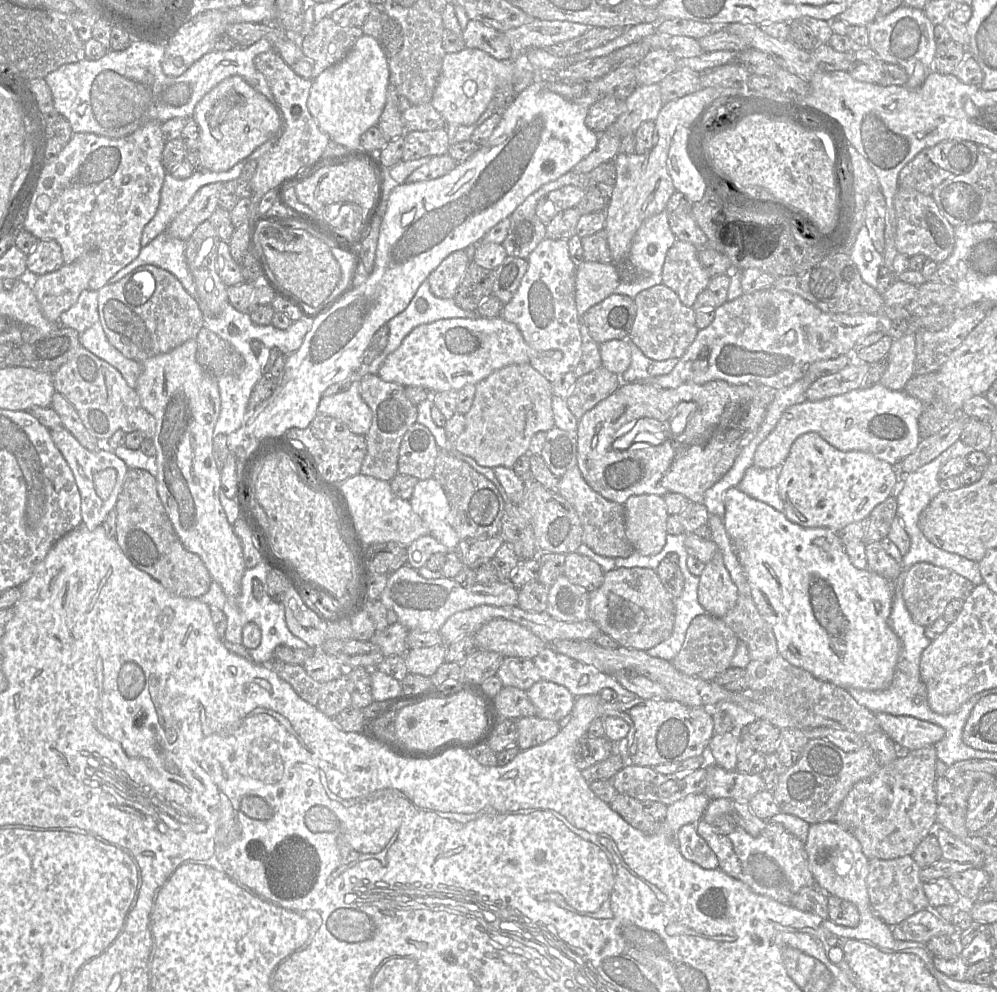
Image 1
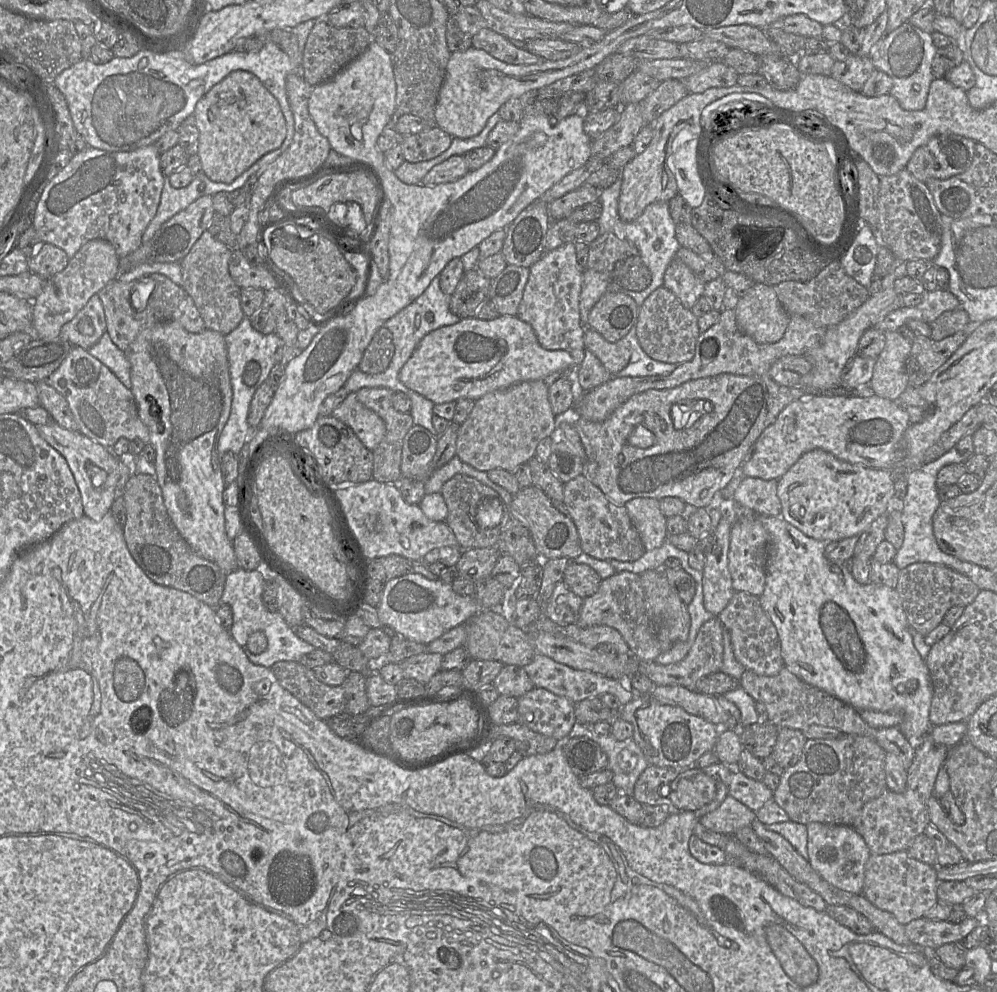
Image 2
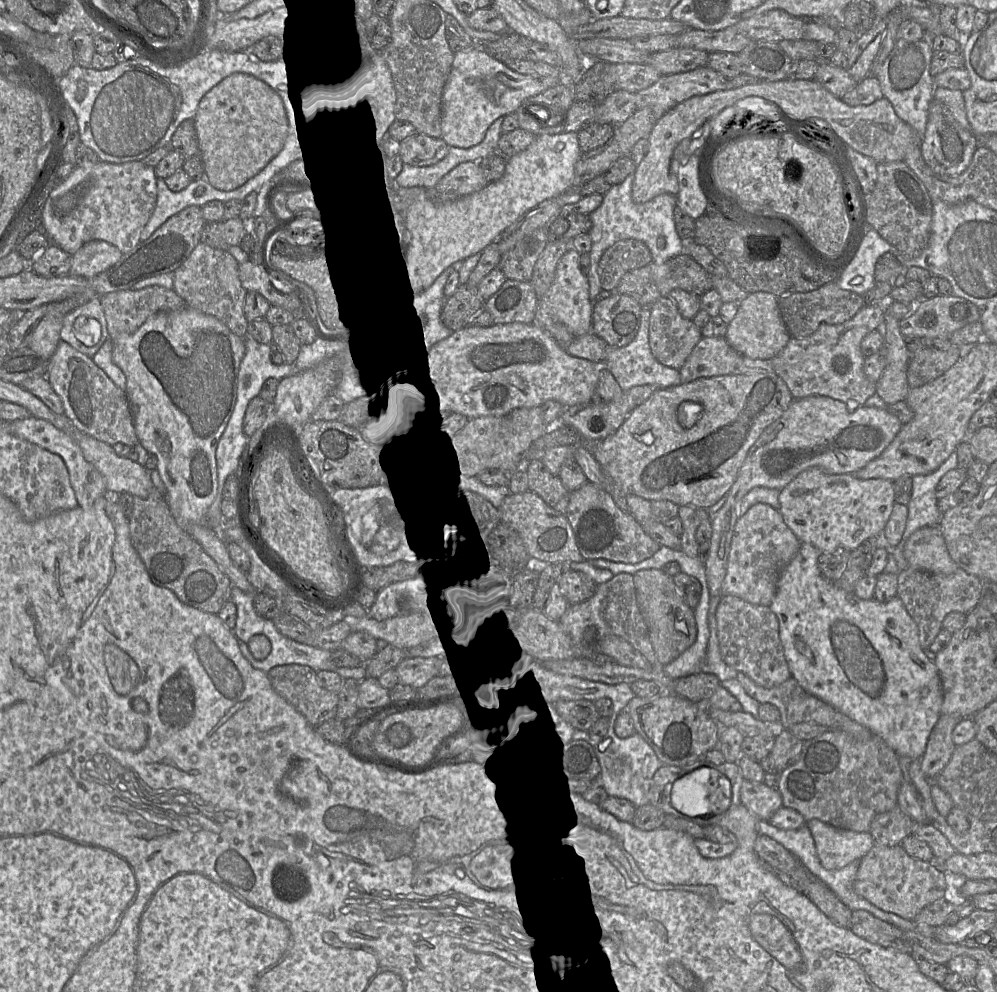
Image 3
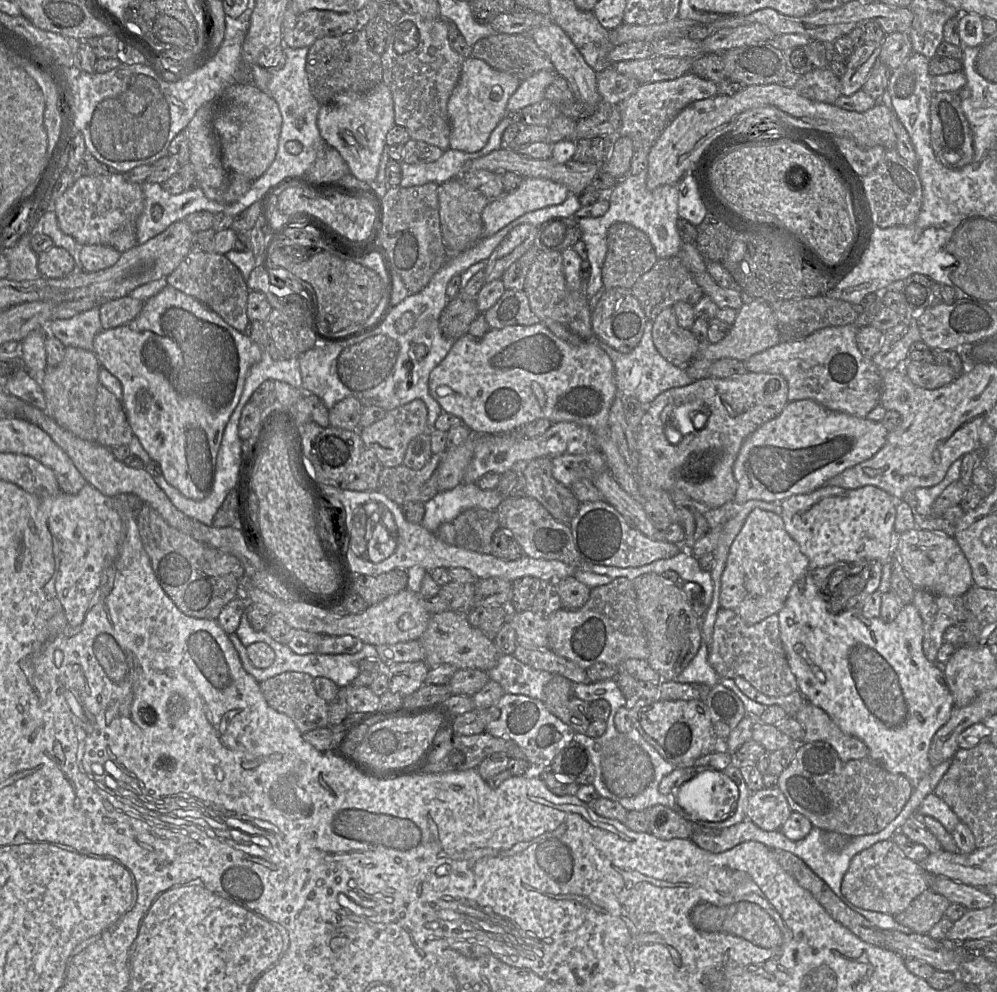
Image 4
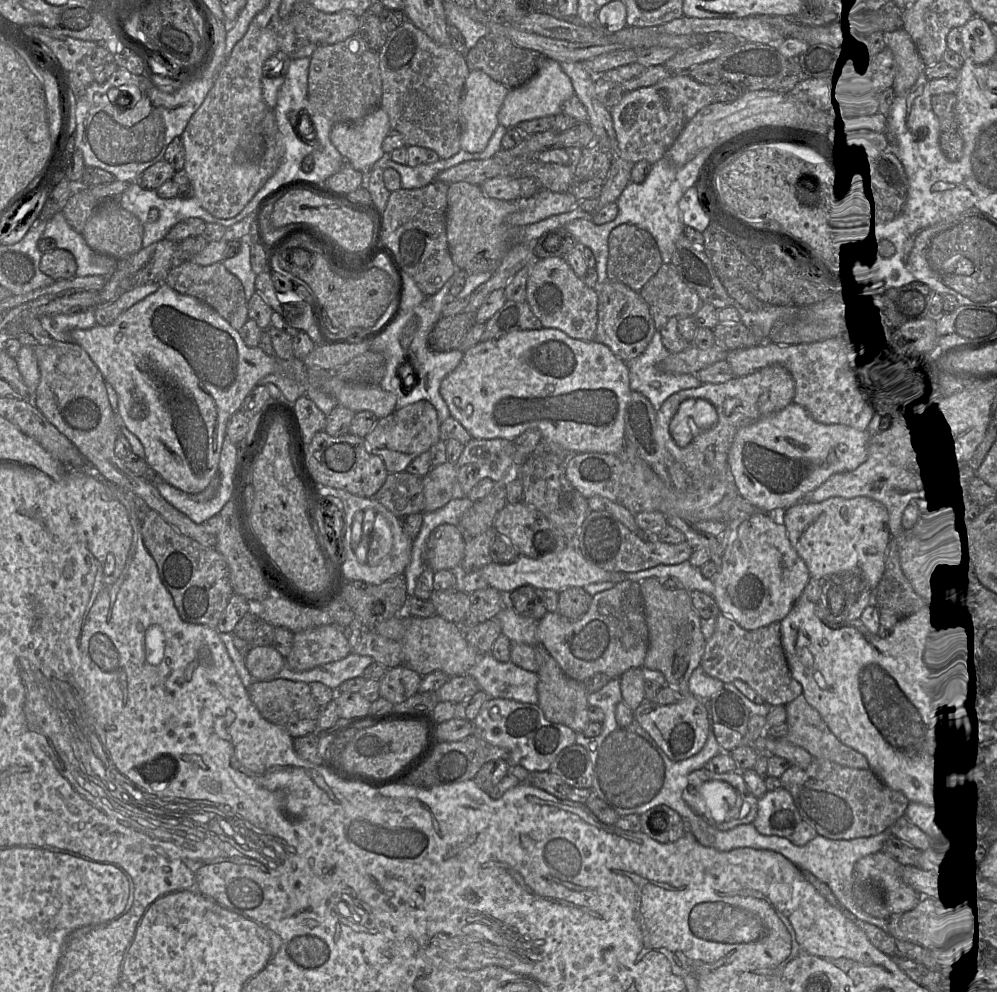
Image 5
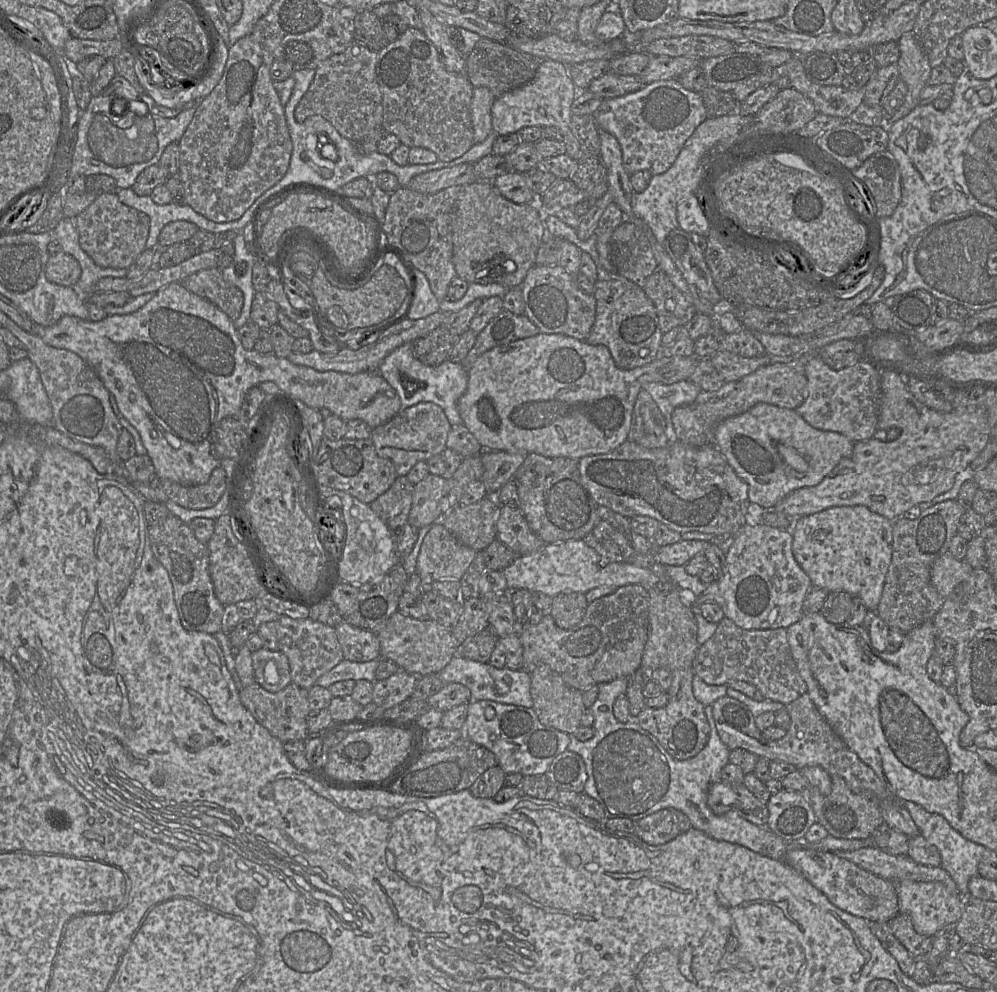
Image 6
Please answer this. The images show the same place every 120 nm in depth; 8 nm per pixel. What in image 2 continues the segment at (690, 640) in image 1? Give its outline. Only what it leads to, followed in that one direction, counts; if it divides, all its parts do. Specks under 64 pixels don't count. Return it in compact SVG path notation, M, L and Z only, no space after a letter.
M713 616L699 629L696 639L684 659L677 663L664 665L653 662L640 662L638 674L645 675L657 686L680 685L694 690L695 683L702 677L720 671L723 659L724 626L717 616Z

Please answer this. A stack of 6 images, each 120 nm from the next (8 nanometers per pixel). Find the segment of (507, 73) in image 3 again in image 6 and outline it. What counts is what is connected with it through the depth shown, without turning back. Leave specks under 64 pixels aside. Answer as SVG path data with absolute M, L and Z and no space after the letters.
M486 87L473 90L471 102L471 120L474 144L480 143L493 131L491 108L496 97Z

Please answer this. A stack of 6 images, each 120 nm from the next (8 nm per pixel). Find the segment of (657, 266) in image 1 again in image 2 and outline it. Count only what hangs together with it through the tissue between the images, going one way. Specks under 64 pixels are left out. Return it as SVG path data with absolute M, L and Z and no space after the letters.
M621 171L619 178L608 188L600 190L600 202L602 205L601 216L597 220L599 225L600 234L612 233L617 238L632 242L639 250L639 256L648 266L651 271L651 283L644 290L636 291L623 291L619 289L618 285L612 285L610 282L609 290L611 292L622 292L630 296L638 307L640 307L644 300L657 288L662 287L664 284L665 271L670 262L675 258L677 251L681 247L676 238L675 227L668 202L655 202L648 205L643 213L631 222L624 222L618 214L618 201L621 192Z

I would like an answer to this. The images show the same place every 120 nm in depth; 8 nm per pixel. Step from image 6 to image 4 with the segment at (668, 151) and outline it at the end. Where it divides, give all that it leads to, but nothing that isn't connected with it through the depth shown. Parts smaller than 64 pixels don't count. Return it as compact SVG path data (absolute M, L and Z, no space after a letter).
M689 72L674 80L642 84L630 97L619 104L621 126L617 135L630 138L636 150L649 152L664 129L689 104L718 94L717 83Z

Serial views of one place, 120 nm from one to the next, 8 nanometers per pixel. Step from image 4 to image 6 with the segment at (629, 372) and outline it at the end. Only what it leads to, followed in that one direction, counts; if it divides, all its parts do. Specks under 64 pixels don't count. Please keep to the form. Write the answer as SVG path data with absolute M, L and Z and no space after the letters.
M688 379L673 384L650 382L643 384L642 389L652 397L667 421L674 409L693 403L701 391Z

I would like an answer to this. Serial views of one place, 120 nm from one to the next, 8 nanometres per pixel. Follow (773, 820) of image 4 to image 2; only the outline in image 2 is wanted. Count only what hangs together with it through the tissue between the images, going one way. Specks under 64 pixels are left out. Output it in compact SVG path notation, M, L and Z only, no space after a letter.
M734 770L728 787L728 795L755 812L772 800L773 791L762 781L751 779L742 772Z

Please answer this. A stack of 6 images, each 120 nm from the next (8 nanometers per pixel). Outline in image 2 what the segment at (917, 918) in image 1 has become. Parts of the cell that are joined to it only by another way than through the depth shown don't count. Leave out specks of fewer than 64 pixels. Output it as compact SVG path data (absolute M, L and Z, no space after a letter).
M926 917L915 919L905 925L906 935L912 944L927 950L963 940L981 922L981 917L966 917L960 923L931 920Z

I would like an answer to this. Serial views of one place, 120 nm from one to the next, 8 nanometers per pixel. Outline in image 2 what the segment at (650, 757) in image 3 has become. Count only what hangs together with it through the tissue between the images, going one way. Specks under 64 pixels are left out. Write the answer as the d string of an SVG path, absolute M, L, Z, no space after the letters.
M579 725L579 730L599 744L607 755L607 768L612 772L611 782L619 790L619 793L632 795L637 779L649 766L633 738L619 741L610 733L607 735L595 733L590 726Z

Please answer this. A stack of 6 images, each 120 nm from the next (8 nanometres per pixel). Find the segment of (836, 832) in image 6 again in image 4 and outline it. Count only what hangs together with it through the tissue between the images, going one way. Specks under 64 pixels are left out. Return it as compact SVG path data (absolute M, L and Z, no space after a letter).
M823 741L799 743L793 760L778 778L792 811L806 816L814 827L849 836L883 830L900 814L914 789L909 779L887 771L870 756L843 762Z

